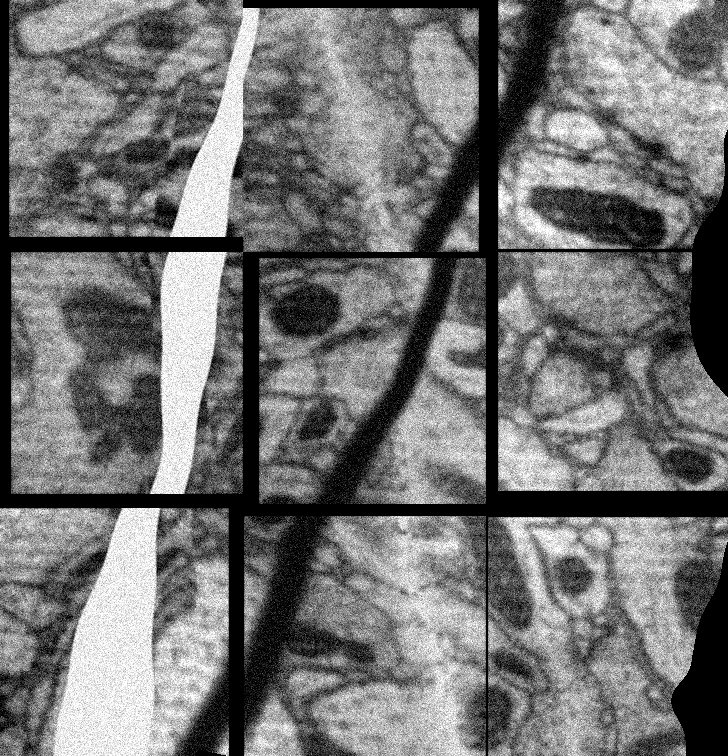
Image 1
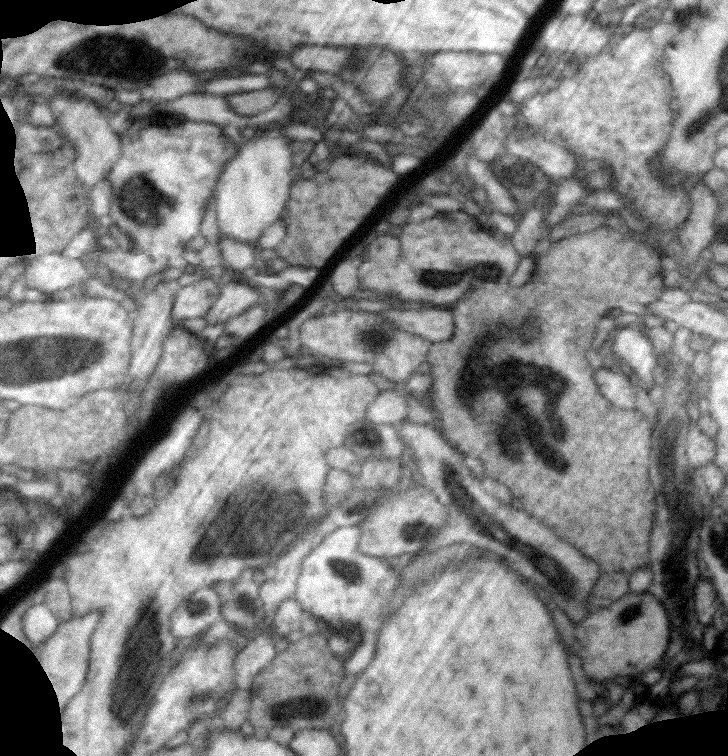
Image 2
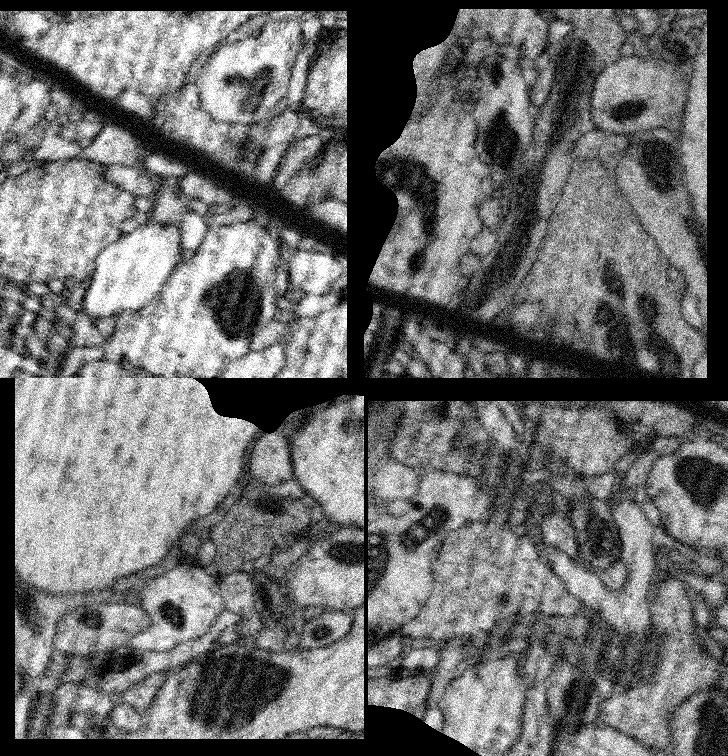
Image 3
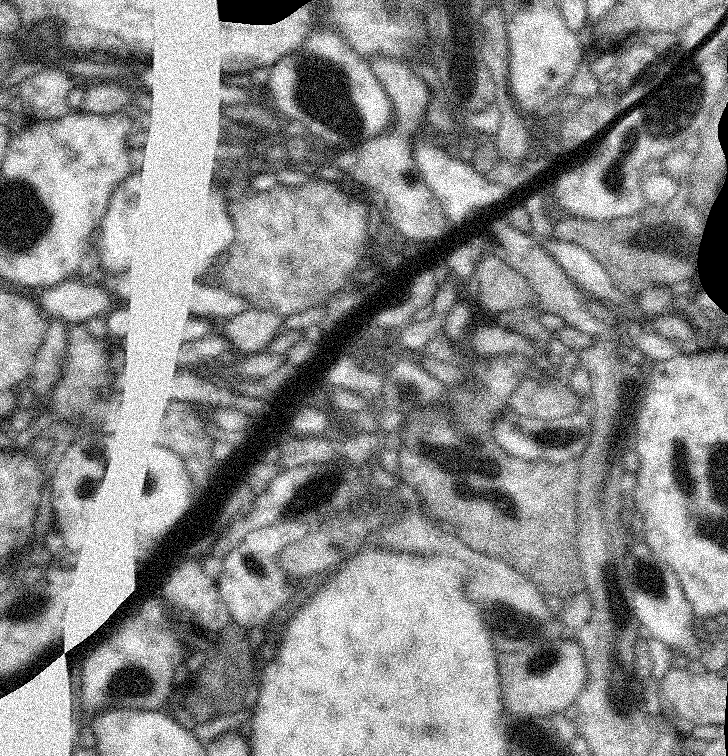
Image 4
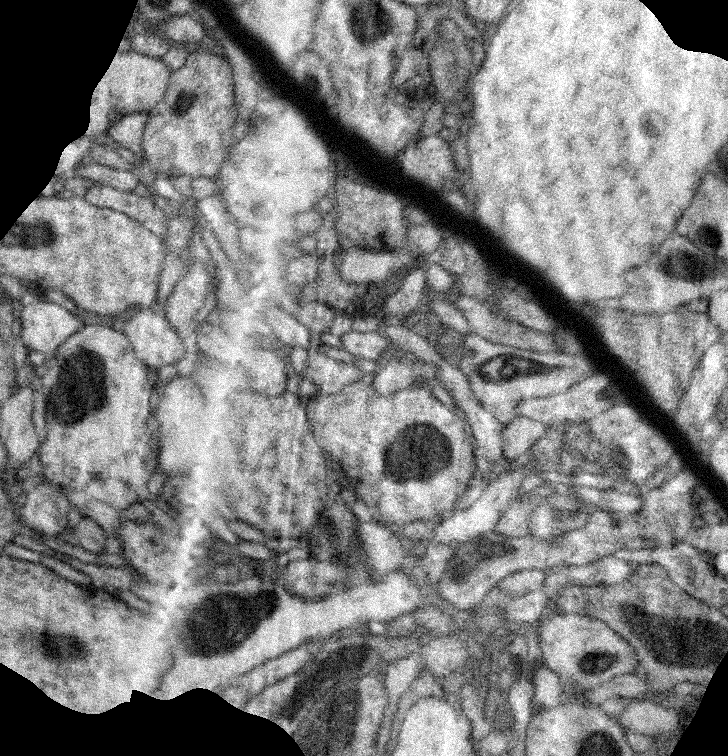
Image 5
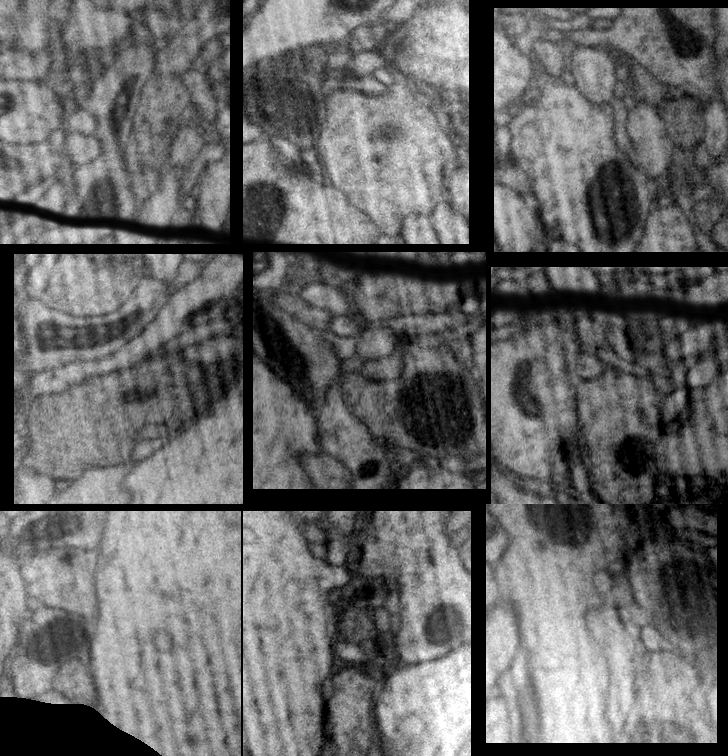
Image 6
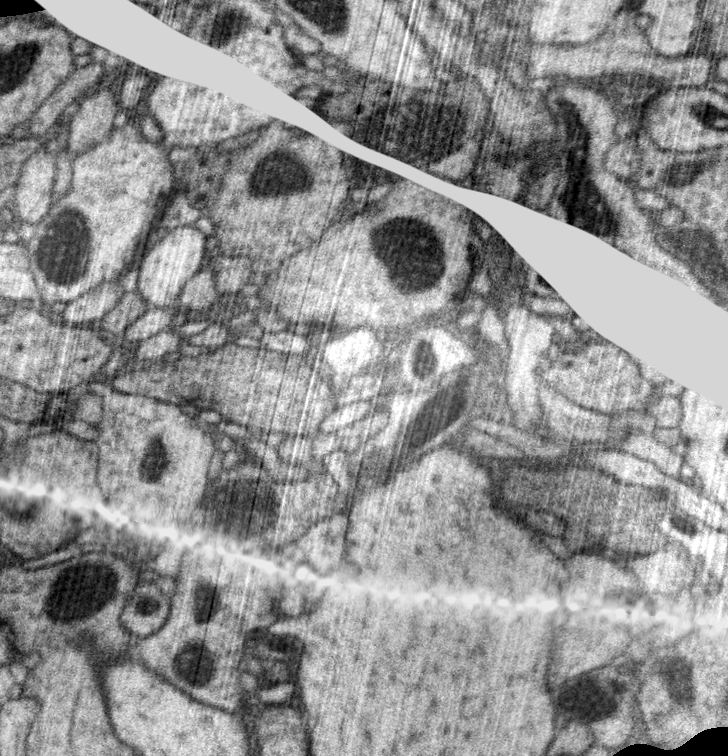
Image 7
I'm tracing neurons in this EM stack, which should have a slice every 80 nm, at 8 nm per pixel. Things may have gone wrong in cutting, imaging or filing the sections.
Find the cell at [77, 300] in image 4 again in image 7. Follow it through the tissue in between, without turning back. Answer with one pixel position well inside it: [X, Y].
[91, 307]

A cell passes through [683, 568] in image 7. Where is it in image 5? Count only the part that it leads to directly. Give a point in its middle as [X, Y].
[723, 308]

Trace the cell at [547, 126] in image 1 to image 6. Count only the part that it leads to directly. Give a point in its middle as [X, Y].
[668, 237]

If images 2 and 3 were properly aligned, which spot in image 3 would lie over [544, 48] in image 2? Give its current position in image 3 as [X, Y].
[528, 653]

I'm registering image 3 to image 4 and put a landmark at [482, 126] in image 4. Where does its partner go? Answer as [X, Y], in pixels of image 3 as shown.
[571, 658]

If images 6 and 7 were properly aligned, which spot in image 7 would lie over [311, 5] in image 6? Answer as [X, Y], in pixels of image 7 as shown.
[373, 42]

